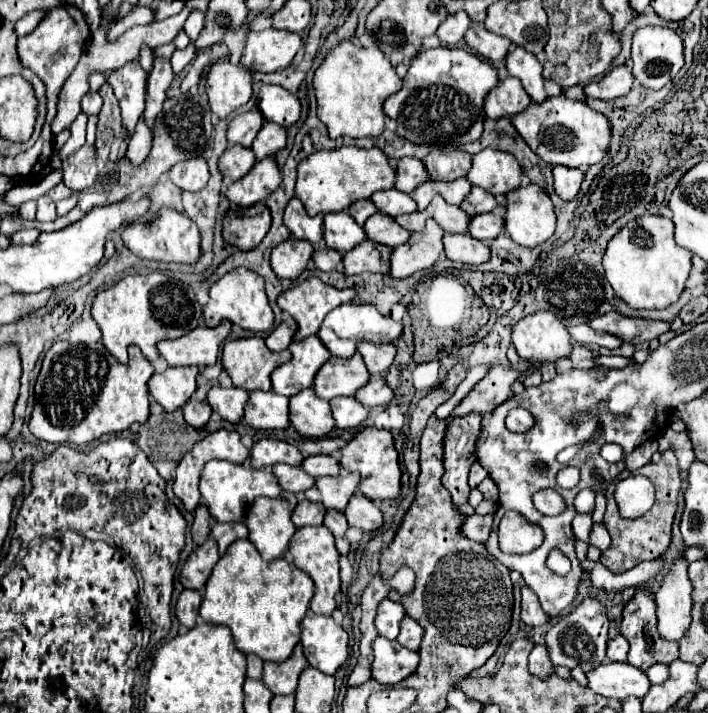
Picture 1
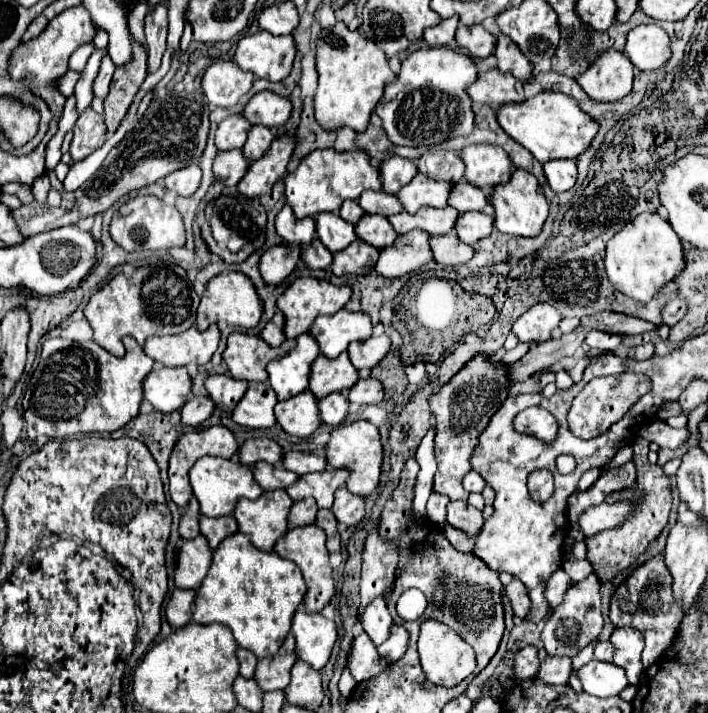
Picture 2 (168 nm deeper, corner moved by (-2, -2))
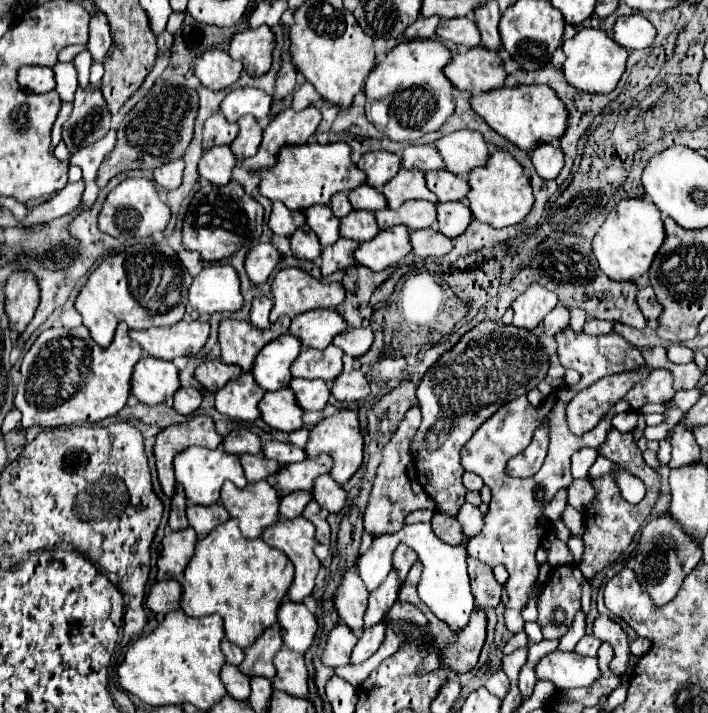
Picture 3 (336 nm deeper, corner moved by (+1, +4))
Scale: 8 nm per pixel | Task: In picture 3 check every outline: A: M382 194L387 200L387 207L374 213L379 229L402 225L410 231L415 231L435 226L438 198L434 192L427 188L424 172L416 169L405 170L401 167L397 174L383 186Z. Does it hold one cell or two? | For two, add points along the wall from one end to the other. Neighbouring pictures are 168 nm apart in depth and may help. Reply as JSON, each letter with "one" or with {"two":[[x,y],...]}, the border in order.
{"A":{"two":[[435,203],[426,199],[409,199],[396,209],[387,207]]}}

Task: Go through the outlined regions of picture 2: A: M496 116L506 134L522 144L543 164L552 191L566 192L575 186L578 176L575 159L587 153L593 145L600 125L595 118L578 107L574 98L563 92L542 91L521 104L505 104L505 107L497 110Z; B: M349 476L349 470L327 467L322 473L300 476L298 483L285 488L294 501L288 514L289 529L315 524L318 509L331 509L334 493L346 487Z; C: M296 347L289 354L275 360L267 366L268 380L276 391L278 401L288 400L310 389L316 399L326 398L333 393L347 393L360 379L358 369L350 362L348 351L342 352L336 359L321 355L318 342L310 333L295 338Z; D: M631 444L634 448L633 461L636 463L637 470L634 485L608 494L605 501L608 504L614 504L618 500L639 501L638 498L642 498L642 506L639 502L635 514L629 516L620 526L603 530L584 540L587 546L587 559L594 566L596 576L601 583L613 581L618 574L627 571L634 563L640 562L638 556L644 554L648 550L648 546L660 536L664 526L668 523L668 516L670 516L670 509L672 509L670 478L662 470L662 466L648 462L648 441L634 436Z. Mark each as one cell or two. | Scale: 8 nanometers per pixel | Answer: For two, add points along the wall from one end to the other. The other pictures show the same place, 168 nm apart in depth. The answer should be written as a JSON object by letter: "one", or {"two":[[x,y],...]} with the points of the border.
{"A":{"two":[[574,161],[558,159],[546,161],[543,164]]},"B":{"two":[[294,502],[310,496],[319,508]]},"C":{"two":[[320,354],[310,367],[309,388]]},"D":"one"}

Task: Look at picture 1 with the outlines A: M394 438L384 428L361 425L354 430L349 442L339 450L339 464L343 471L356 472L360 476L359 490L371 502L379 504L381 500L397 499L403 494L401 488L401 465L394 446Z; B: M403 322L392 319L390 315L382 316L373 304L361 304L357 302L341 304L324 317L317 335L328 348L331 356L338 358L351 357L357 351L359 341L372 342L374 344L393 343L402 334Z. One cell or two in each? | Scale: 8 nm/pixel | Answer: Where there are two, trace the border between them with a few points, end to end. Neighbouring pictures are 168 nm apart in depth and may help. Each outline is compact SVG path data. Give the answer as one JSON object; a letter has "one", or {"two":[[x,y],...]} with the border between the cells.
{"A":"one","B":"one"}

